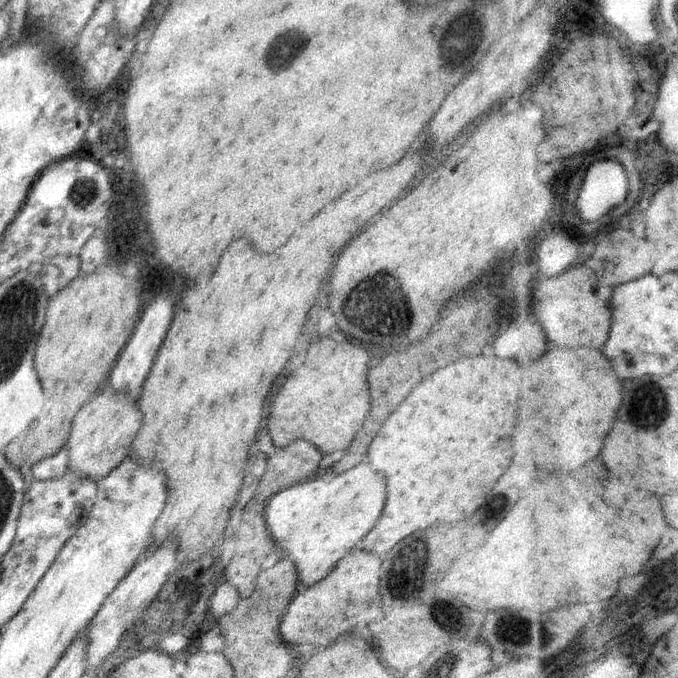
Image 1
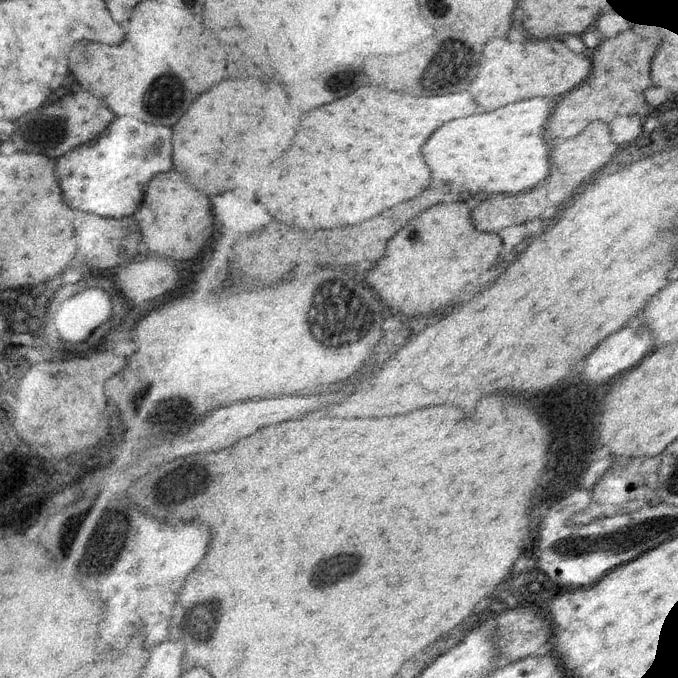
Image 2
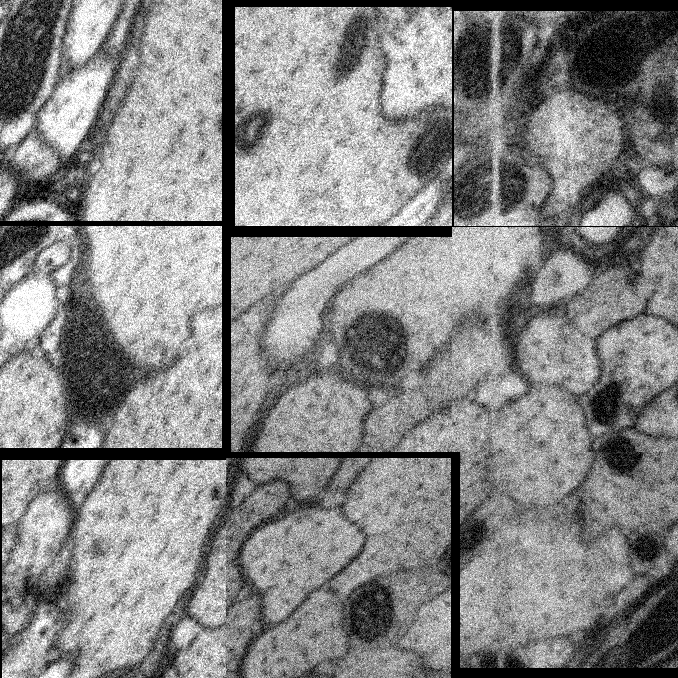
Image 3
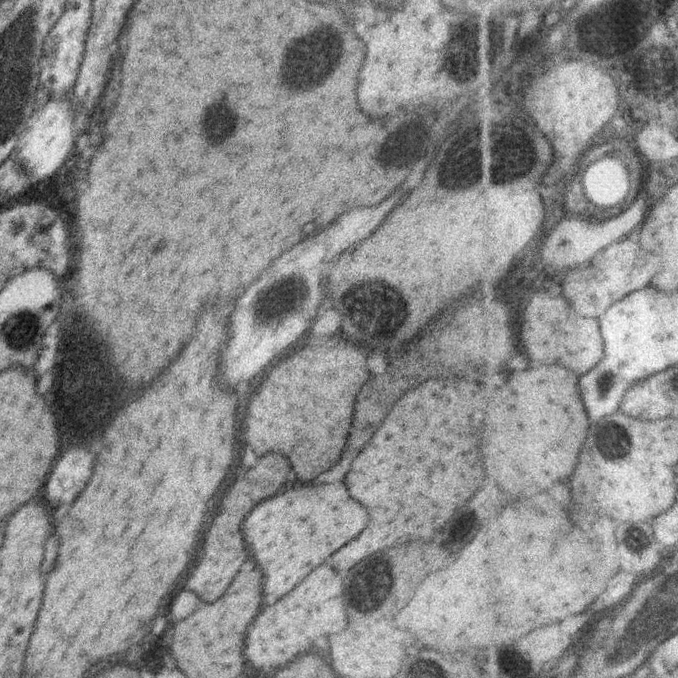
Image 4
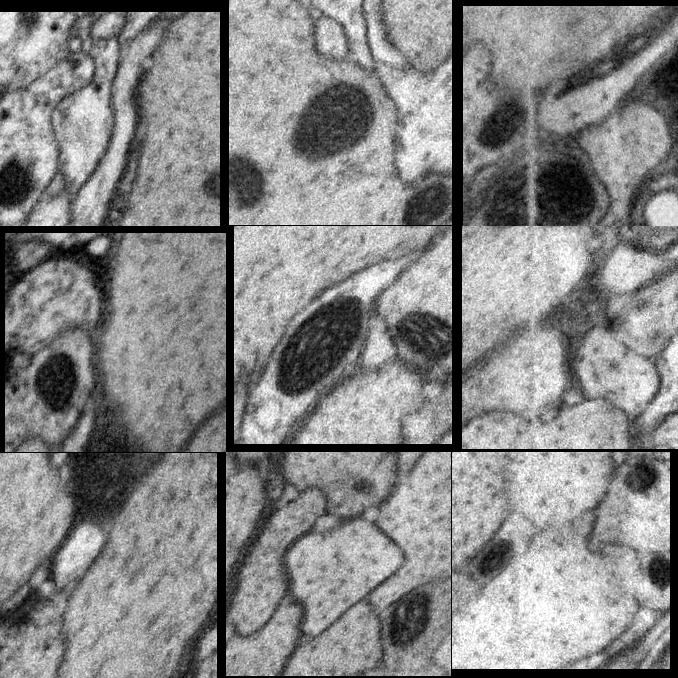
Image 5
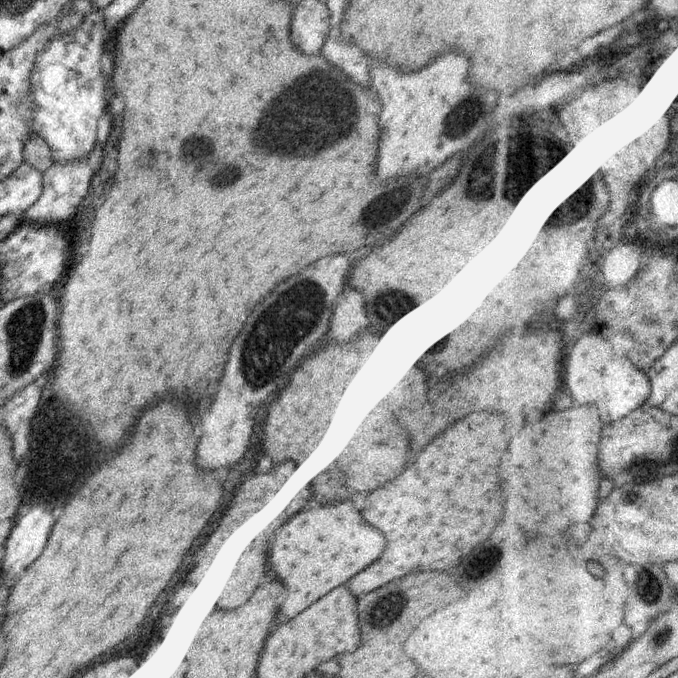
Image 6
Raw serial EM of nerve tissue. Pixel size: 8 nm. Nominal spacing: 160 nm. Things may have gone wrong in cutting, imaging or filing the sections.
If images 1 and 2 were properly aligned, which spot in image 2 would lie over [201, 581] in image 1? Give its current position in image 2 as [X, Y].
[639, 152]

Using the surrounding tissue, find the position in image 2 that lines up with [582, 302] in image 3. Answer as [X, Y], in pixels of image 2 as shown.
[122, 251]

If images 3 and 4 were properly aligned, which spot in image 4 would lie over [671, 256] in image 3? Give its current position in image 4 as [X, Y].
[665, 234]

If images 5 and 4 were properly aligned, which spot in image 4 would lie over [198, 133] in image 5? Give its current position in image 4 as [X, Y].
[169, 80]

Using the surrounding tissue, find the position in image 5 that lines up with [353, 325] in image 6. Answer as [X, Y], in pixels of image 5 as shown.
[394, 346]

